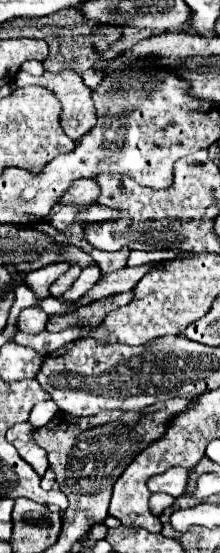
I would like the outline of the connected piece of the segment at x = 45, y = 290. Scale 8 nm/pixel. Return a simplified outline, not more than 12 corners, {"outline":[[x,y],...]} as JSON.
{"outline":[[55,262],[25,274],[25,282],[37,296],[49,296],[49,284],[71,268]]}

